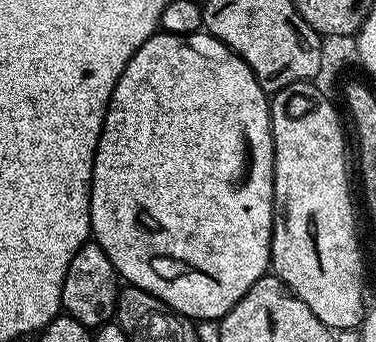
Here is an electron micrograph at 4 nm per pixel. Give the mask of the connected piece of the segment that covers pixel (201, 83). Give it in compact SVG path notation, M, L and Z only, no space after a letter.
M156 31L129 59L121 79L113 87L111 101L103 120L91 176L91 237L109 255L116 273L126 284L149 291L165 302L174 313L199 321L218 322L268 272L273 244L275 204L275 144L271 134L271 106L268 94L257 83L250 67L225 43L210 33L164 33Z

